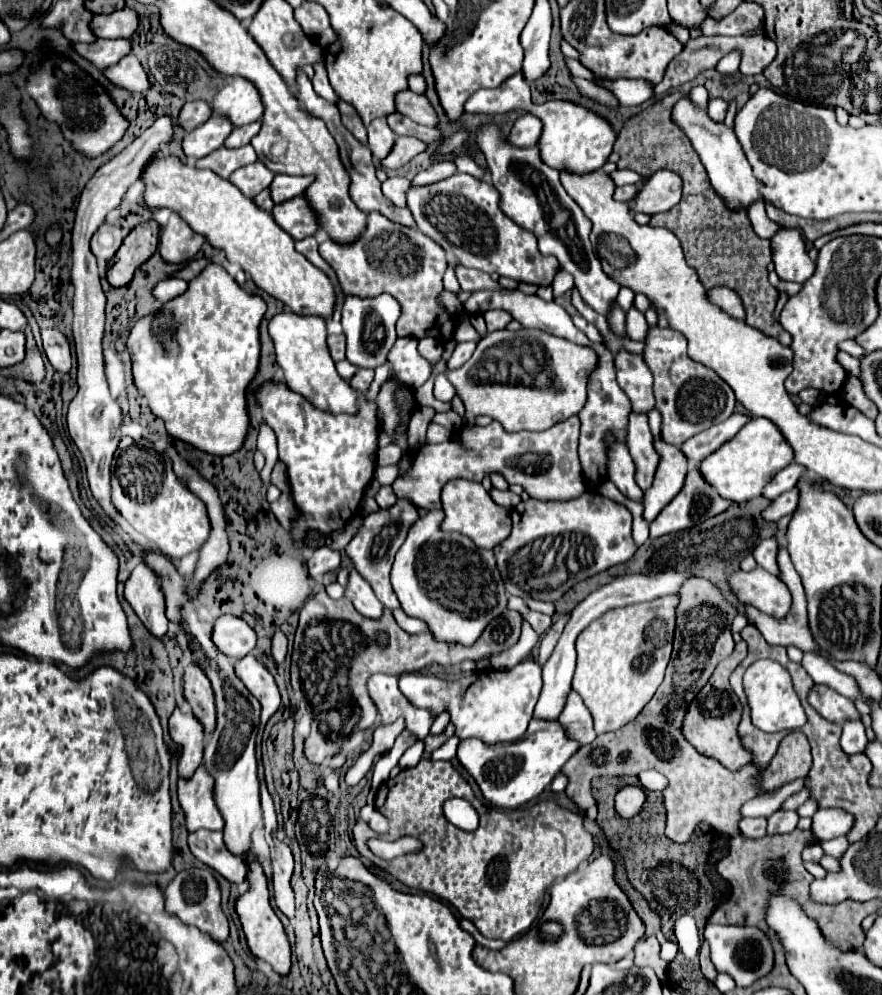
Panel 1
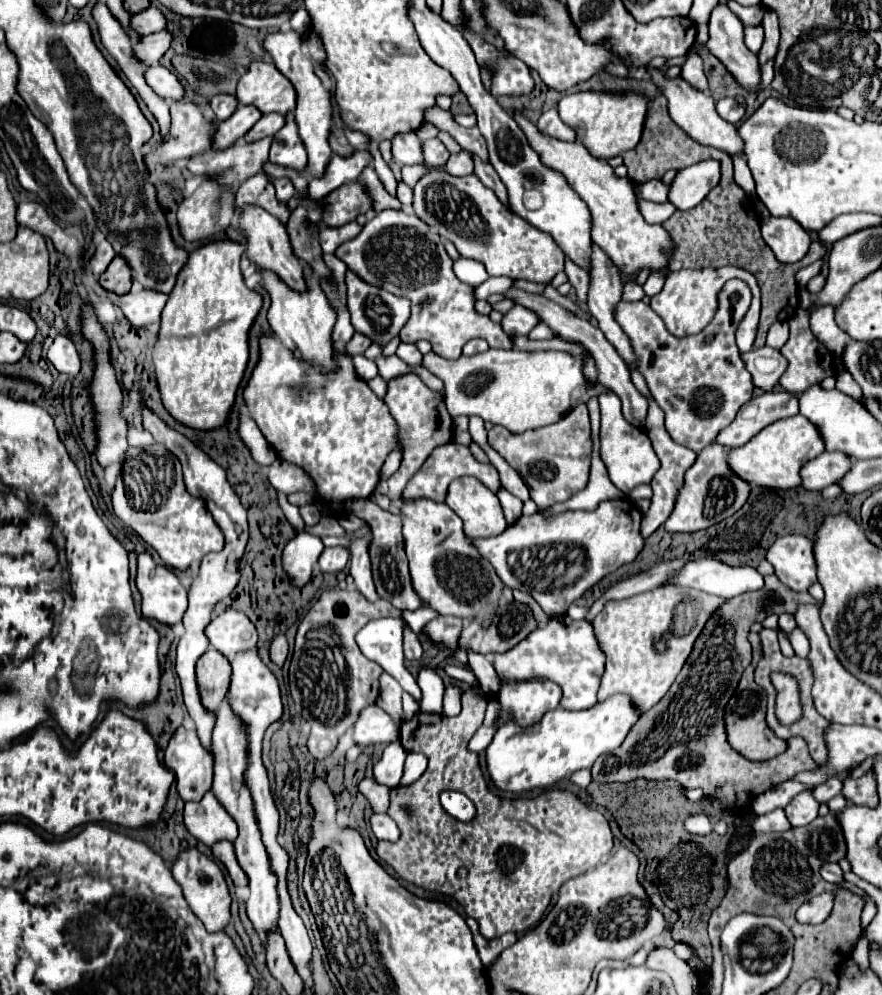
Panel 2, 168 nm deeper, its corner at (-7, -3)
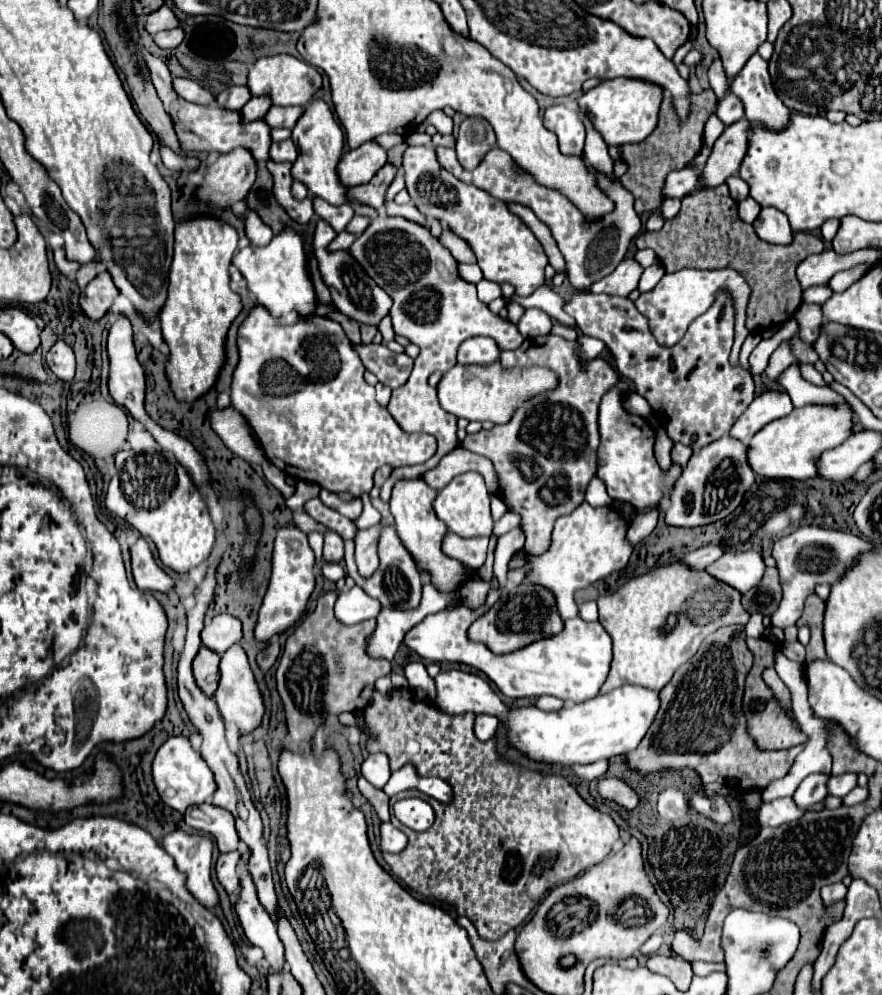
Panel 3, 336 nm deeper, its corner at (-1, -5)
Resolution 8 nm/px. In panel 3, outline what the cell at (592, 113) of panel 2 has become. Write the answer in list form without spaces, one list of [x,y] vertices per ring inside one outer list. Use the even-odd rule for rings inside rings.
[[[617,78],[617,80],[603,80],[599,86],[581,94],[575,100],[575,104],[579,112],[589,116],[593,128],[601,134],[607,146],[623,146],[623,144],[641,142],[653,132],[657,124],[661,98],[663,98],[663,92],[659,86],[653,86],[643,80]]]

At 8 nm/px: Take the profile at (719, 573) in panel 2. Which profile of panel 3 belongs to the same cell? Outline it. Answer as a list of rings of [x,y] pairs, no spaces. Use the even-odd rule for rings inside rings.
[[[729,552],[723,554],[719,560],[715,560],[713,564],[709,564],[705,568],[705,572],[709,576],[713,576],[717,582],[729,584],[731,588],[735,588],[737,592],[745,594],[747,590],[751,590],[753,586],[759,584],[763,572],[765,572],[765,564],[759,552]]]

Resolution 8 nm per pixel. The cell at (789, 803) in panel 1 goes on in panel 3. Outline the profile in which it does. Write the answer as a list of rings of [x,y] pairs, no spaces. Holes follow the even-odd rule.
[[[841,774],[841,776],[831,776],[827,782],[827,794],[829,796],[845,796],[851,788],[855,788],[855,780],[857,776],[855,774]]]

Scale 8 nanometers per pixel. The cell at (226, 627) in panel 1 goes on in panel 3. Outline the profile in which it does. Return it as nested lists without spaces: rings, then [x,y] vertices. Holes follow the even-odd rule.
[[[219,614],[211,620],[209,626],[203,628],[201,632],[201,642],[203,646],[211,648],[217,654],[223,654],[227,648],[237,644],[243,638],[241,630],[241,620],[229,614]]]

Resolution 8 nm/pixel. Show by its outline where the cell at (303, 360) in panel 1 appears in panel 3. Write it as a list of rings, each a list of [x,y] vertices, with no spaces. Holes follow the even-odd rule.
[[[289,228],[283,230],[265,248],[247,246],[239,250],[239,254],[233,258],[233,264],[239,268],[239,272],[247,280],[247,288],[255,294],[257,304],[267,308],[273,318],[287,316],[291,310],[303,320],[315,316],[317,298],[315,298],[313,280],[307,272],[307,258],[303,252],[301,236],[297,236],[293,230]]]

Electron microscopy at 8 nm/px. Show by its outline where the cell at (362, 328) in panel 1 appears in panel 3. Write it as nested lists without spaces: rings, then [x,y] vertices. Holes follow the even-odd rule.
[[[319,220],[317,228],[315,228],[315,256],[319,260],[319,270],[323,276],[323,282],[327,284],[327,288],[331,290],[331,298],[335,302],[335,306],[339,308],[341,314],[349,316],[351,320],[359,322],[359,324],[367,324],[367,326],[379,326],[379,322],[389,314],[393,300],[389,298],[389,294],[385,290],[381,290],[377,284],[373,284],[373,280],[369,280],[369,276],[365,276],[363,268],[349,256],[347,250],[339,250],[339,252],[327,252],[327,244],[335,238],[335,230]]]

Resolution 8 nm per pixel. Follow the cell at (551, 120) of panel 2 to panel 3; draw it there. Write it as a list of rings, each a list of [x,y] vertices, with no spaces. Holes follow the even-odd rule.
[[[563,104],[551,106],[545,110],[543,124],[547,130],[555,132],[559,138],[559,148],[563,154],[577,154],[583,156],[583,142],[585,142],[585,126],[579,114]]]

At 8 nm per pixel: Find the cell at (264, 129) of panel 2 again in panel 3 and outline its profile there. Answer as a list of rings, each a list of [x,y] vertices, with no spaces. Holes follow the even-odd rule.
[[[271,106],[271,110],[265,114],[265,122],[271,126],[271,128],[293,128],[293,124],[297,122],[297,116],[301,116],[303,108],[301,106],[287,106],[287,108],[281,108],[281,106]]]

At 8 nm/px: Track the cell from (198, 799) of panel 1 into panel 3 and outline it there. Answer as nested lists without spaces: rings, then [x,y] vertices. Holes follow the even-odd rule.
[[[203,802],[203,804],[195,806],[195,808],[197,808],[197,812],[203,814],[203,818],[191,816],[187,812],[185,814],[187,826],[209,834],[217,842],[219,852],[231,852],[231,850],[239,848],[239,836],[235,832],[233,816],[229,812],[225,812],[223,808],[217,808],[211,802]]]

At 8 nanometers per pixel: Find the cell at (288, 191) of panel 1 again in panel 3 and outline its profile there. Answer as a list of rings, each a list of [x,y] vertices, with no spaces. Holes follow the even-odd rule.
[[[365,142],[355,150],[349,150],[341,156],[337,164],[339,182],[347,188],[369,182],[377,170],[387,162],[385,150],[375,142]]]

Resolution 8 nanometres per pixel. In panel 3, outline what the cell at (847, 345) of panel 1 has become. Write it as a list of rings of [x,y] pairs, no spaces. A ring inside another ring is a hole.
[[[801,304],[799,310],[795,312],[795,320],[799,324],[799,332],[797,336],[807,342],[807,344],[813,344],[819,334],[821,334],[821,328],[825,324],[825,316],[823,316],[823,310],[821,310],[821,304]]]

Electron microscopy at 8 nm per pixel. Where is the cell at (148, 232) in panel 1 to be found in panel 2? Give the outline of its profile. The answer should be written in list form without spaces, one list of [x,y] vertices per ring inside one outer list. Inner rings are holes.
[[[113,258],[111,266],[107,266],[107,270],[101,274],[99,284],[115,294],[127,294],[131,290],[131,270],[125,264],[123,258]]]

